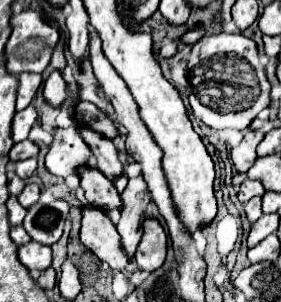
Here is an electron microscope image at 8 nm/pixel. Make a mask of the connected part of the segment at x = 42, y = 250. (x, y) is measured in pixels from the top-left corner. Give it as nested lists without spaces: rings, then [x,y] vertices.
[[[29,242],[19,246],[19,258],[29,270],[47,270],[51,266],[51,248],[39,242]]]

